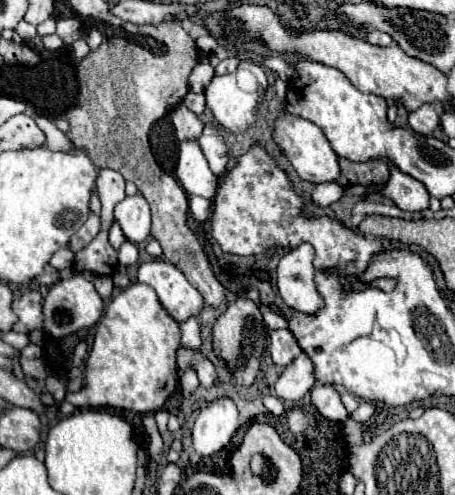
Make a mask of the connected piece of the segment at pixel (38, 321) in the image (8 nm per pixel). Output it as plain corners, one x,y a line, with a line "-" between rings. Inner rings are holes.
29,289
29,291
21,293
19,299
13,299
11,309
13,309
13,313
19,319
13,325
13,331
17,331
17,333
29,333
33,329
43,329
41,299
43,299
43,295
37,289

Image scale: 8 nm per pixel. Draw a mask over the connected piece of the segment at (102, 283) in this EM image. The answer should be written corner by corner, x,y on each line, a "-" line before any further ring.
97,275
97,277
93,279
93,285
95,285
97,293
99,293
103,299
107,299
107,297
111,295
111,291
113,291
113,281
111,281
109,275
105,275
105,277

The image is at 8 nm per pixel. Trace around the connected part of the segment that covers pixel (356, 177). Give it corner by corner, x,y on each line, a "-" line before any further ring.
339,159
341,177
337,179
339,185
385,185
389,181
389,165
385,161
367,161
367,163
353,163
347,159

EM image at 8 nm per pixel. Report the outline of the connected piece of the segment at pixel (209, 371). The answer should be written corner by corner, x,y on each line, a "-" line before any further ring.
179,347
177,351
177,365
179,369
193,369
199,375
199,381
203,387
211,387
215,383
215,367
213,363
199,351
189,347

